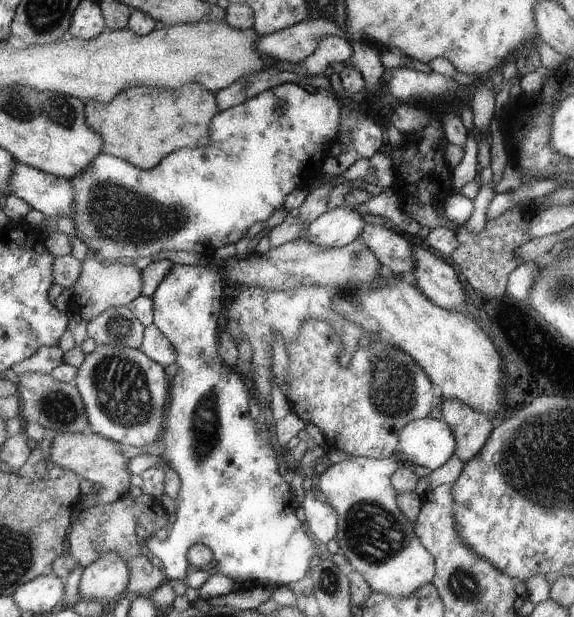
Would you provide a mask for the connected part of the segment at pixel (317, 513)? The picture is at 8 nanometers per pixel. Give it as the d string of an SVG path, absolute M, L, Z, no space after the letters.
M311 489L304 494L301 504L307 520L307 528L310 528L315 540L327 544L335 539L338 533L337 511L329 503L318 500Z

